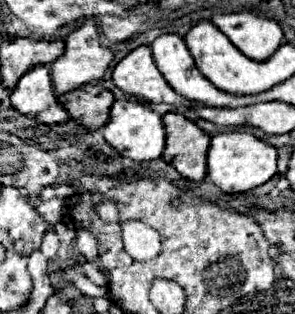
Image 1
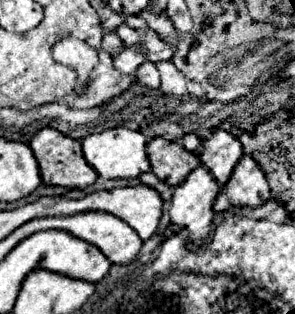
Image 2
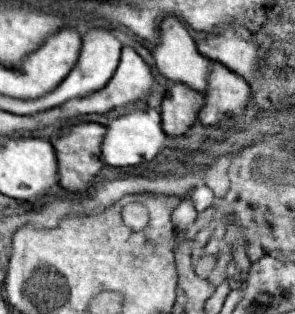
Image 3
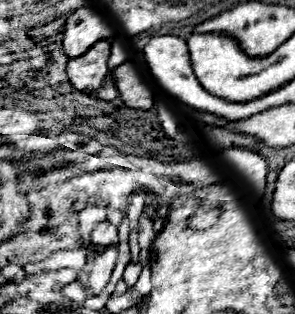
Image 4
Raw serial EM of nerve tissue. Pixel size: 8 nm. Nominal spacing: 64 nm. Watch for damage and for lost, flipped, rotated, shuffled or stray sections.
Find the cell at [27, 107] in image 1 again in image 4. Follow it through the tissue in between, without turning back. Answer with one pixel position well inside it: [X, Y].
[89, 71]

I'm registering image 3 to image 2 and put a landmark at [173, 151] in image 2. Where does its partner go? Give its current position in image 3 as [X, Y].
[188, 118]

